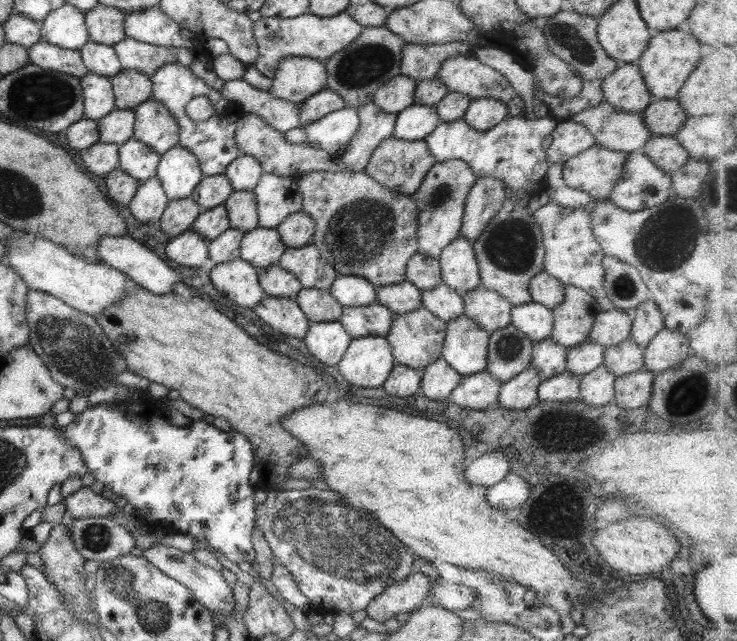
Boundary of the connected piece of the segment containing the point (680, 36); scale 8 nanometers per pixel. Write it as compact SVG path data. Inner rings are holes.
M677 30L659 31L656 36L650 37L647 48L635 62L641 73L643 82L654 100L676 99L677 90L682 87L685 79L691 74L701 57L701 46L689 32Z

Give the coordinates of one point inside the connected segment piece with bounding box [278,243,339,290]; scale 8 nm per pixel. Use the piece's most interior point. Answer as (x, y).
(304, 263)

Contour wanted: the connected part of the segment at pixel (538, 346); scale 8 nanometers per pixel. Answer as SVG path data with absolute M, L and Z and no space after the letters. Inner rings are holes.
M551 338L533 343L530 367L542 380L566 371L566 348L555 345Z

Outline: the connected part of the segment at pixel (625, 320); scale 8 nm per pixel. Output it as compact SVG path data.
M613 308L599 311L594 318L588 341L601 346L616 346L630 337L631 315L628 312Z

